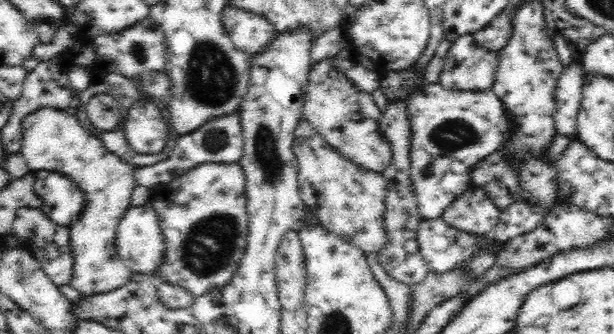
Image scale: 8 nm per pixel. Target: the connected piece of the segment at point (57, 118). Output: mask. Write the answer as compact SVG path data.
M41 108L30 112L22 118L21 127L21 152L30 170L64 174L85 194L83 209L69 225L73 260L69 285L86 297L122 288L133 272L117 253L116 226L133 204L136 166L110 153L96 134L63 110Z

